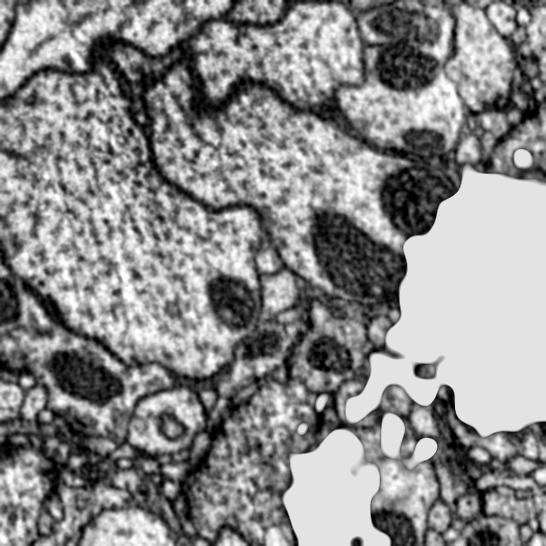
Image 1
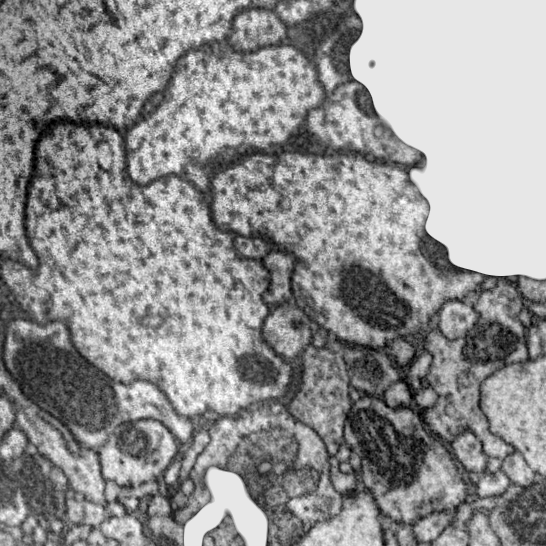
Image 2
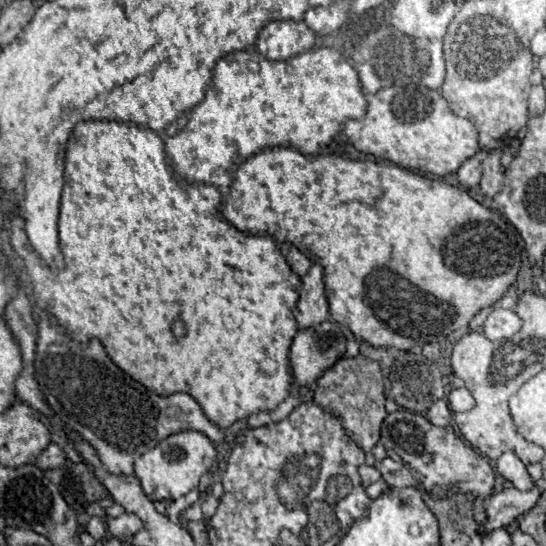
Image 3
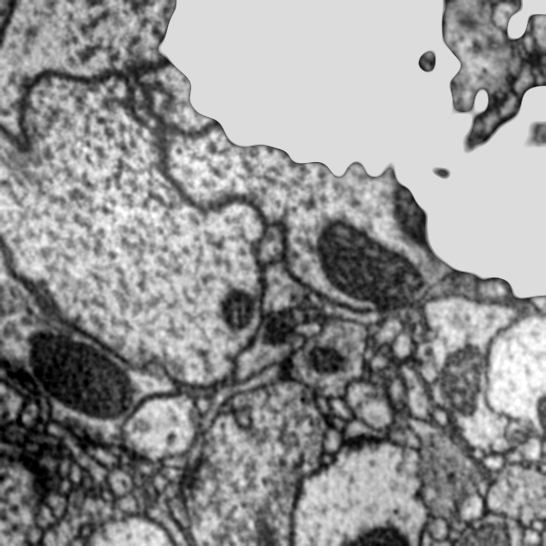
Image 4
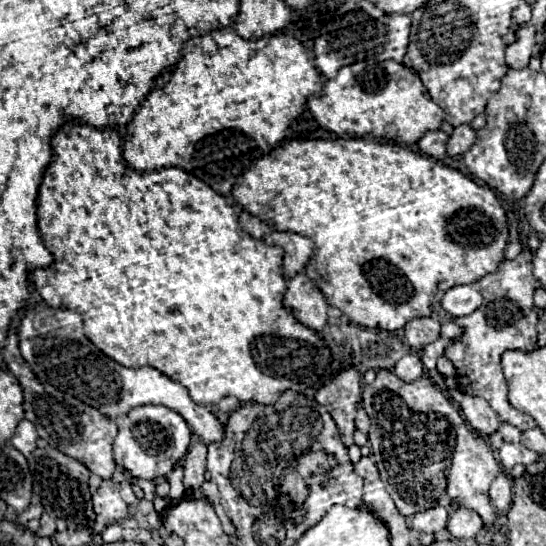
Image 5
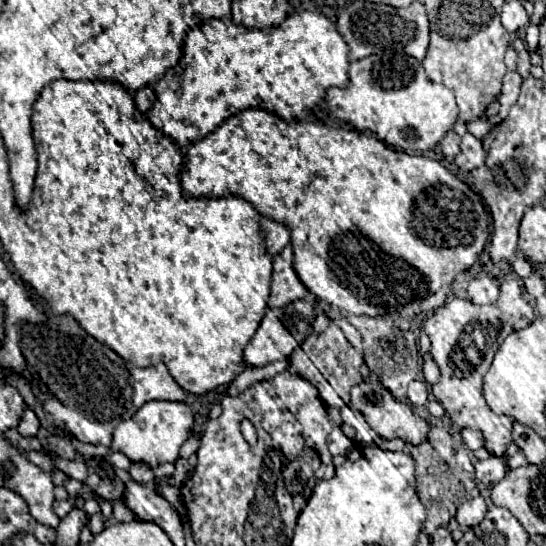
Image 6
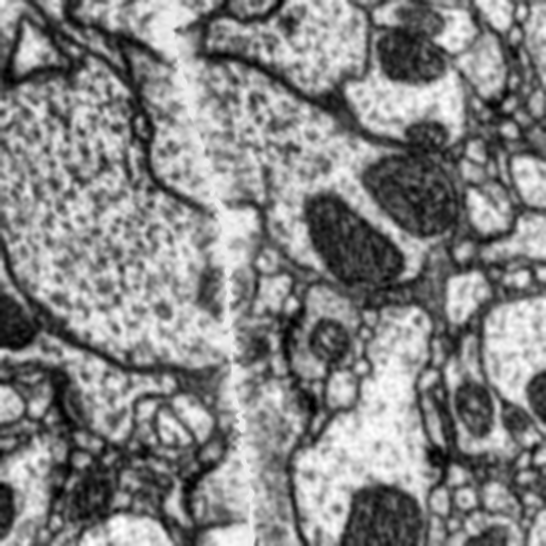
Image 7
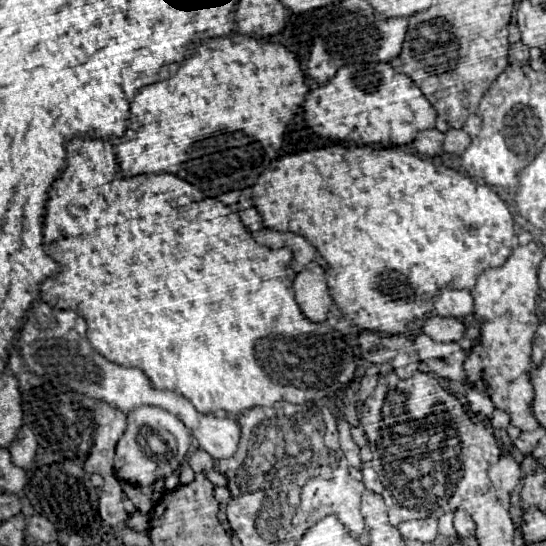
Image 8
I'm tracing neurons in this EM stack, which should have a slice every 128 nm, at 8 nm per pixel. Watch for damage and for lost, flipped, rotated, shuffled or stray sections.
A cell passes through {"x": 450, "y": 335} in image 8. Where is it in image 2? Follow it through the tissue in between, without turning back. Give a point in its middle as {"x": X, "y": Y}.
{"x": 404, "y": 353}

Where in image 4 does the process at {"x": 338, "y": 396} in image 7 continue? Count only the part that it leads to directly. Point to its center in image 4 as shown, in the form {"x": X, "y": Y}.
{"x": 368, "y": 403}

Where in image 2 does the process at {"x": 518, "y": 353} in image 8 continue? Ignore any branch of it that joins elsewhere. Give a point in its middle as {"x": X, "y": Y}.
{"x": 459, "y": 365}

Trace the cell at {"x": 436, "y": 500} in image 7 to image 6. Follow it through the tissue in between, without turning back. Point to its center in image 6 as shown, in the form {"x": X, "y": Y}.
{"x": 443, "y": 545}

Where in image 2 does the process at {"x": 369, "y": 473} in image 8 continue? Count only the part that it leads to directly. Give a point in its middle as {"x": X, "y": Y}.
{"x": 346, "y": 484}

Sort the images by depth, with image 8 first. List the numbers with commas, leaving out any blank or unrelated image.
8, 5, 2, 3, 6, 4, 1, 7

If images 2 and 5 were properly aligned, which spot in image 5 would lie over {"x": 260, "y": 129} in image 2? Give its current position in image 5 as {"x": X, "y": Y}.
{"x": 267, "y": 110}

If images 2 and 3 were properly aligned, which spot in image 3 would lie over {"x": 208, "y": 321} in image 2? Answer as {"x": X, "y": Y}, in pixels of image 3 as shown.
{"x": 245, "y": 333}

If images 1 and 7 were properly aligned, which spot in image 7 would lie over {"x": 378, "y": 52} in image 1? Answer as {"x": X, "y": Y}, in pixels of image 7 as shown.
{"x": 377, "y": 44}

